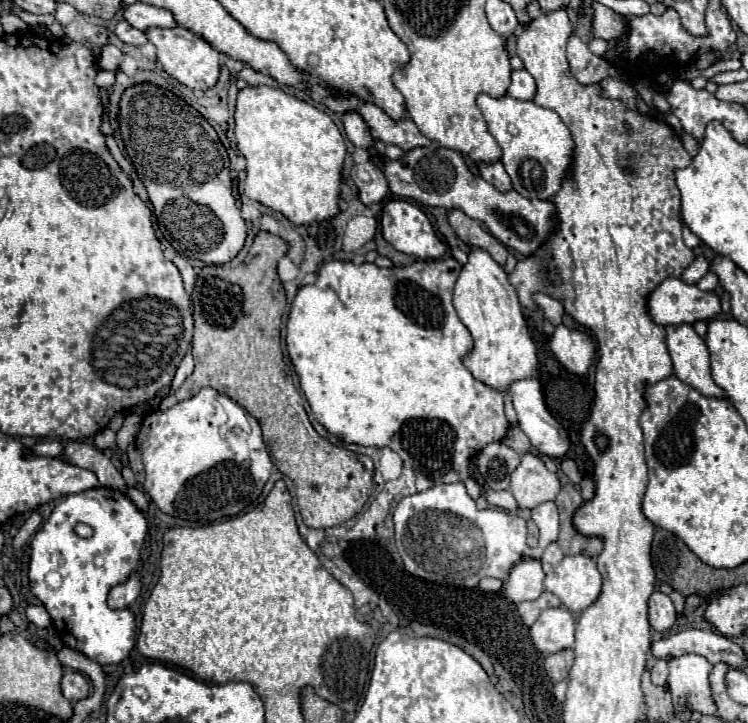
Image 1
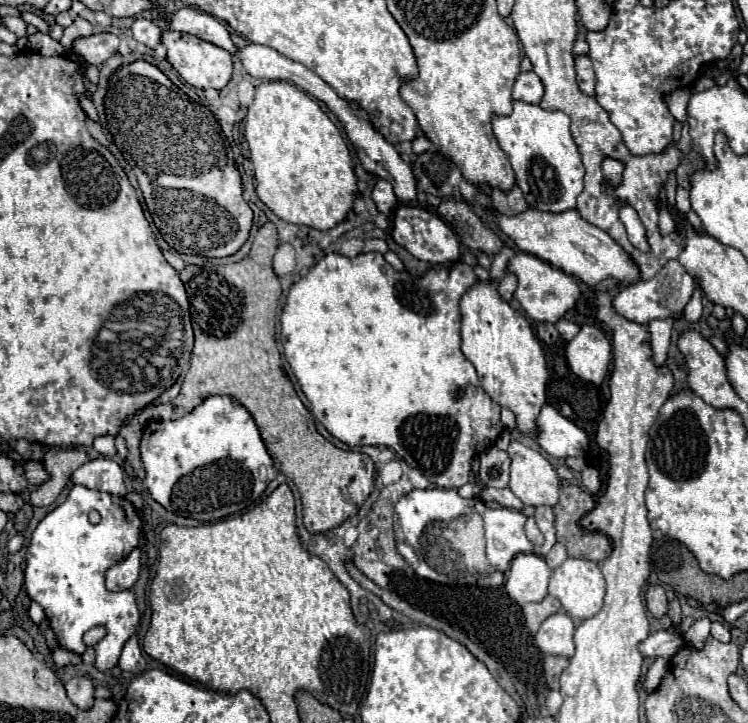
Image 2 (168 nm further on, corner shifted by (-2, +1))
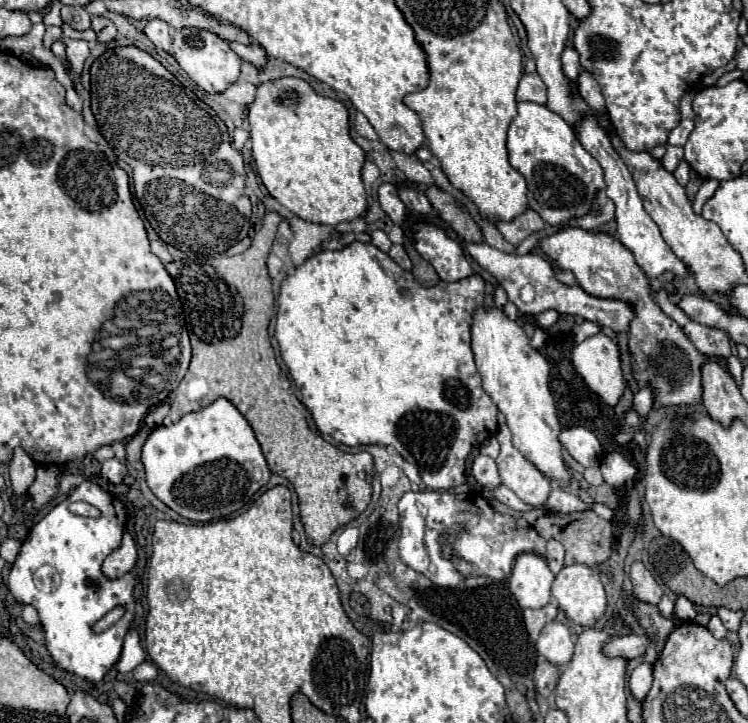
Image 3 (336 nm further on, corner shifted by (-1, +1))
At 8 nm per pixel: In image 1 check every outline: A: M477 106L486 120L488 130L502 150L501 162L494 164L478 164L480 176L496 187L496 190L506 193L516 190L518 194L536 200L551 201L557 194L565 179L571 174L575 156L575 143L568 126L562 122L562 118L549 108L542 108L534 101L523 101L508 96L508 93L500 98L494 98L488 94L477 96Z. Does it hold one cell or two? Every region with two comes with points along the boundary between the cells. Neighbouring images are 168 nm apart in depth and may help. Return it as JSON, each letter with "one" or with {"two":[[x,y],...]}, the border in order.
{"A":{"two":[[501,160],[501,164],[511,181],[513,189]]}}

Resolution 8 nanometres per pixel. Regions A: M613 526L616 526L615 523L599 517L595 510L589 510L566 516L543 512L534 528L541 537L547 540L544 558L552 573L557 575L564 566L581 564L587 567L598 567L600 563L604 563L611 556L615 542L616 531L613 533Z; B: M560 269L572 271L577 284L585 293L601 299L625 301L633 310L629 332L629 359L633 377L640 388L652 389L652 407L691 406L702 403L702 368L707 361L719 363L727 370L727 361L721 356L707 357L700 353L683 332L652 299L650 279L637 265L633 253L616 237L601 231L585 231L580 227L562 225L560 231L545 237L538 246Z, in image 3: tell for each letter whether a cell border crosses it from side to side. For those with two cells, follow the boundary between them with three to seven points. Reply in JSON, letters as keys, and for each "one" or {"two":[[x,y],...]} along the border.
{"A":{"two":[[547,540],[552,537],[555,538],[563,547],[564,565]]},"B":"one"}

